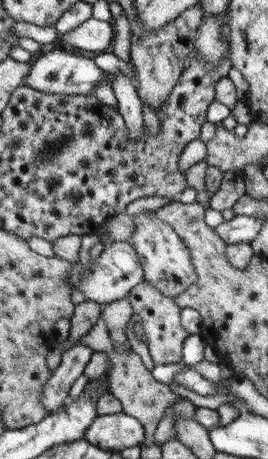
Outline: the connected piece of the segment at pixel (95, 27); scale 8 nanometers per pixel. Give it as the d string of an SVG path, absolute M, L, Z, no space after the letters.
M92 17L88 21L81 23L76 29L63 33L63 35L58 35L56 43L66 41L68 45L97 54L102 53L110 45L114 40L113 35L114 32L109 22Z

